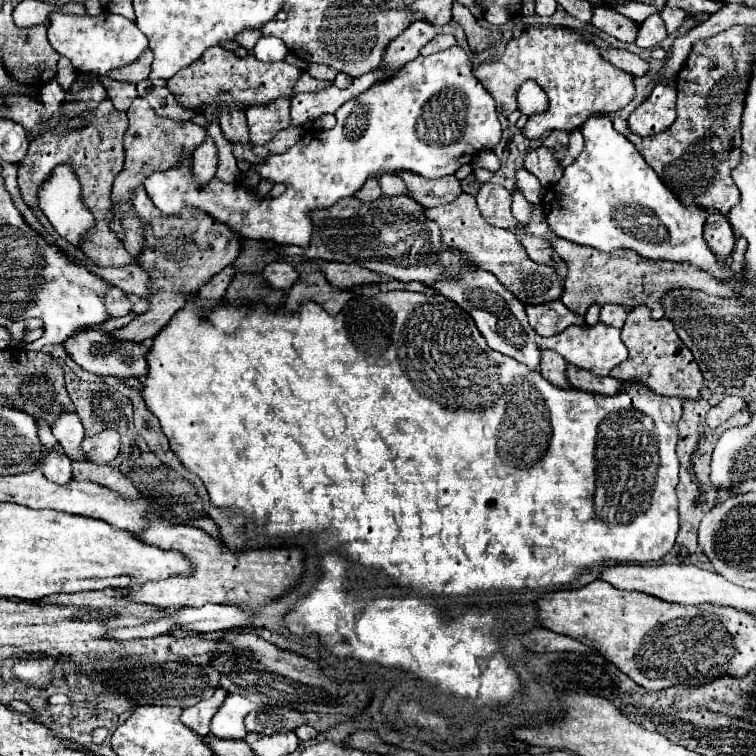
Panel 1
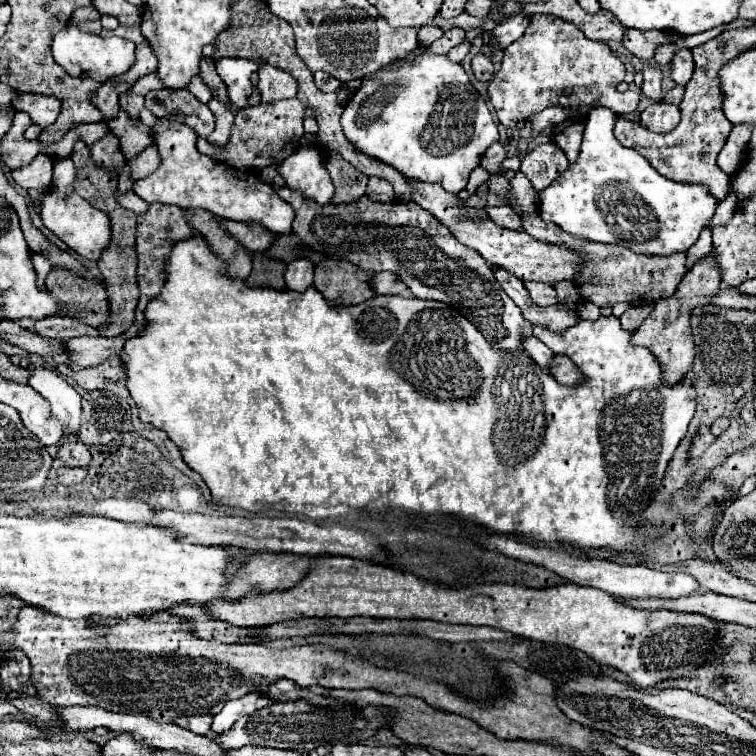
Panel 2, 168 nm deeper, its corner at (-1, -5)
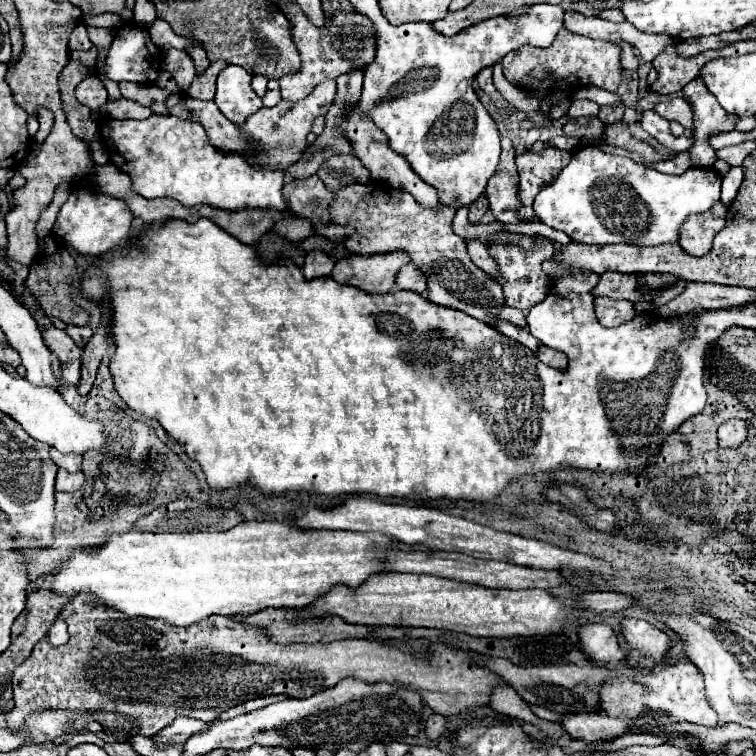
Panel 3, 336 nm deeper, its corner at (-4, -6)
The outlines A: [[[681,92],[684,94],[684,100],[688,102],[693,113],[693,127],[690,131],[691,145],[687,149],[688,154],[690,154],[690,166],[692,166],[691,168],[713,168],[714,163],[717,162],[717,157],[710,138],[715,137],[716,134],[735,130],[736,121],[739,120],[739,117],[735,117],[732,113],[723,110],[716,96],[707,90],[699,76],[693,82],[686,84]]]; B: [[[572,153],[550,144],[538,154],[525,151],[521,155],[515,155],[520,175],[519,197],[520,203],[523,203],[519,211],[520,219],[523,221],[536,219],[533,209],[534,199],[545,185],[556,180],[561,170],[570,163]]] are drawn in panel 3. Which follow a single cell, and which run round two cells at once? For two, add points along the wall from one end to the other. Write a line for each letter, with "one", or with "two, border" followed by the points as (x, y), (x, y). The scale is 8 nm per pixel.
A: one
B: one

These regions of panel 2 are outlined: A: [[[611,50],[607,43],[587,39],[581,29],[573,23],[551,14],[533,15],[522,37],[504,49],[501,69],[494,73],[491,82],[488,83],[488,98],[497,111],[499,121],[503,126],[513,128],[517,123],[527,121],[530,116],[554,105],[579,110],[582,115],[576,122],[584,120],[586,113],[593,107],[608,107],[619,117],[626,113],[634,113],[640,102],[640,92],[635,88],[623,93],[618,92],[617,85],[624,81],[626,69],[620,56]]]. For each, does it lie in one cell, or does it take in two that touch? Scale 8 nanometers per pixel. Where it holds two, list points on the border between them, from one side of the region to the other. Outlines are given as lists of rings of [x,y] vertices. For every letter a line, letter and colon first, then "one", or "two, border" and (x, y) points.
A: one

